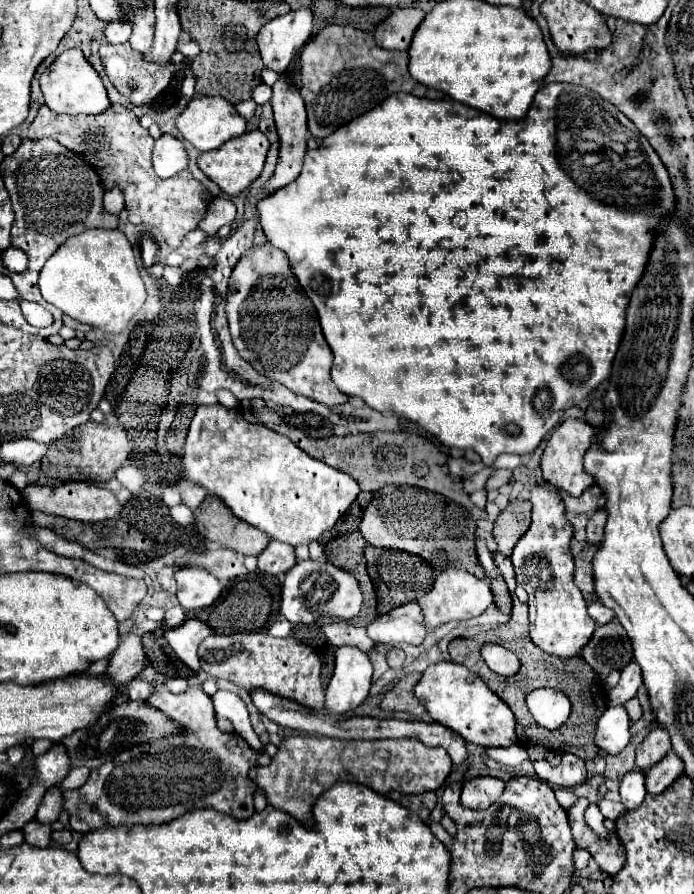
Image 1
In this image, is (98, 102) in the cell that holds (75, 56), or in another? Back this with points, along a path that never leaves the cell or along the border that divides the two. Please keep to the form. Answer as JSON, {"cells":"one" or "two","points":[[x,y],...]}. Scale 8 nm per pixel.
{"cells":"one","points":[[81,79]]}

